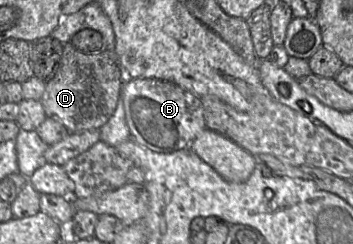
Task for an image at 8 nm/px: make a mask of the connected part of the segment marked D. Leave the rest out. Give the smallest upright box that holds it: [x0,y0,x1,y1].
[40,42,125,133]

